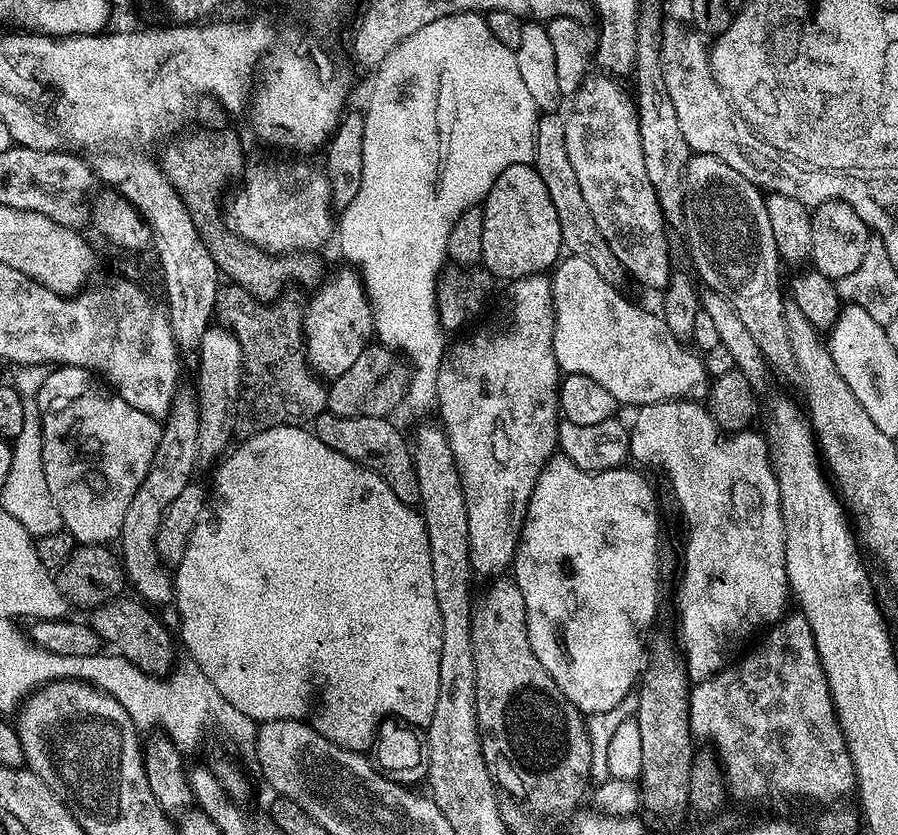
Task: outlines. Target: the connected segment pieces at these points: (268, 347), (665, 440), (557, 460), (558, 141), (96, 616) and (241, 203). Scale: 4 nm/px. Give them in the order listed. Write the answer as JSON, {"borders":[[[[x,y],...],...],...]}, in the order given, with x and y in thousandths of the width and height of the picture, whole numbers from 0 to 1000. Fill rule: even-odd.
{"borders":[[[[257,338],[251,339],[244,346],[239,372],[249,377],[248,387],[256,390],[258,399],[271,412],[272,419],[272,449],[271,459],[281,468],[285,478],[285,493],[290,497],[290,508],[306,510],[323,508],[339,510],[351,504],[352,499],[365,487],[365,465],[357,451],[349,448],[341,440],[339,406],[339,376],[340,370],[330,359],[316,359],[313,364],[307,362],[291,362],[282,351],[275,350],[269,343]]],[[[754,477],[738,479],[735,484],[712,485],[709,493],[713,495],[702,508],[699,540],[705,552],[714,551],[739,564],[766,631],[762,661],[759,656],[759,684],[755,690],[757,701],[753,704],[753,728],[757,732],[755,771],[767,816],[778,817],[807,799],[813,790],[811,784],[836,757],[845,758],[874,737],[880,705],[873,672],[873,617],[869,610],[869,583],[857,550],[856,528],[839,515],[807,521],[790,490],[773,480]]],[[[616,544],[610,554],[601,564],[592,595],[588,602],[588,613],[584,617],[584,631],[579,634],[579,651],[575,655],[572,697],[581,707],[581,716],[586,721],[586,740],[588,741],[588,763],[590,774],[604,793],[604,798],[617,812],[617,817],[630,831],[630,836],[647,854],[677,853],[686,848],[699,834],[699,828],[707,825],[710,811],[715,805],[713,784],[718,784],[719,766],[716,766],[717,756],[726,747],[731,738],[731,722],[735,719],[735,709],[731,705],[733,696],[733,672],[735,668],[735,618],[731,614],[731,594],[726,584],[708,565],[703,565],[699,558],[677,560],[674,565],[654,565],[634,551],[627,544]]],[[[606,137],[597,145],[597,189],[595,200],[608,218],[608,228],[612,228],[612,242],[617,242],[617,251],[621,251],[624,274],[628,286],[627,296],[636,305],[647,307],[657,313],[675,333],[677,340],[693,341],[697,335],[695,320],[679,299],[675,285],[670,285],[670,275],[666,275],[666,266],[657,256],[653,247],[653,237],[648,237],[648,228],[644,223],[644,213],[639,208],[639,199],[635,199],[635,184],[630,180],[630,144],[624,137]]],[[[126,716],[101,729],[100,749],[104,756],[112,768],[126,771],[124,775],[130,782],[158,804],[170,807],[186,806],[193,799],[192,766],[187,763],[186,754],[164,733],[166,729],[159,722],[150,717],[147,717],[148,720],[138,717]]],[[[342,190],[307,192],[304,196],[277,195],[271,202],[272,217],[267,226],[254,240],[254,259],[258,262],[256,273],[262,281],[284,297],[304,304],[343,304],[346,297],[356,297],[372,283],[372,254],[370,259],[370,240],[372,241],[372,222],[366,207],[360,200],[351,201],[342,196]]]]}

